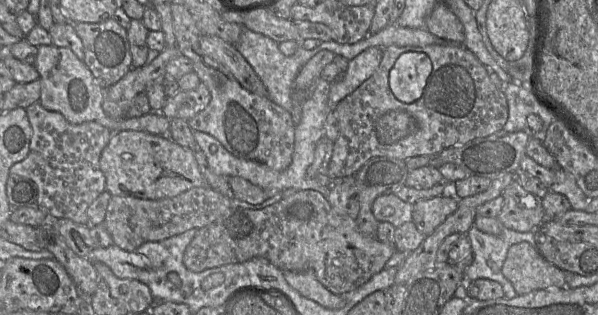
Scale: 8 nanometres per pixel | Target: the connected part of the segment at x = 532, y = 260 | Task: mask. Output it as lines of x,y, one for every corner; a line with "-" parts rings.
525,241
509,247
501,271
518,295
541,289
563,288
566,285
564,272

